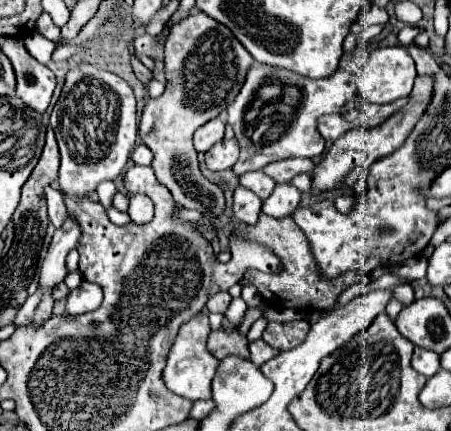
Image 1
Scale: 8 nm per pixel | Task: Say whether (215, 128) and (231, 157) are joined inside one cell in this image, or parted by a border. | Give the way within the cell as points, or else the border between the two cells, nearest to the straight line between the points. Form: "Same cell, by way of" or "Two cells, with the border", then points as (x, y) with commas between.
Two cells, with the border (205, 154), (206, 151), (209, 151), (216, 143), (219, 143), (220, 141), (224, 140)

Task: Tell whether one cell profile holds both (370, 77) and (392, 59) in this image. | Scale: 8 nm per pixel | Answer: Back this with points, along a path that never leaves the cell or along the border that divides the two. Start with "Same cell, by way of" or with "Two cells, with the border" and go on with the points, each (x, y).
Same cell, by way of (381, 67)

